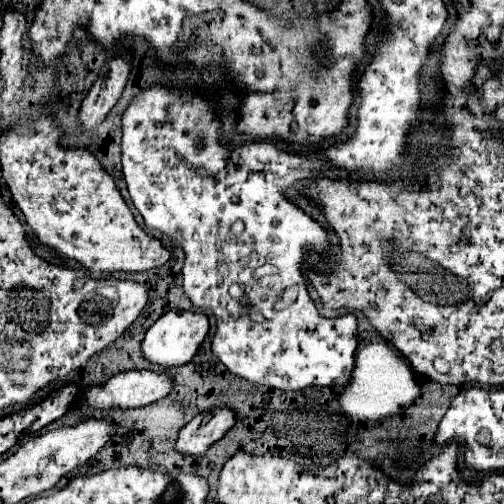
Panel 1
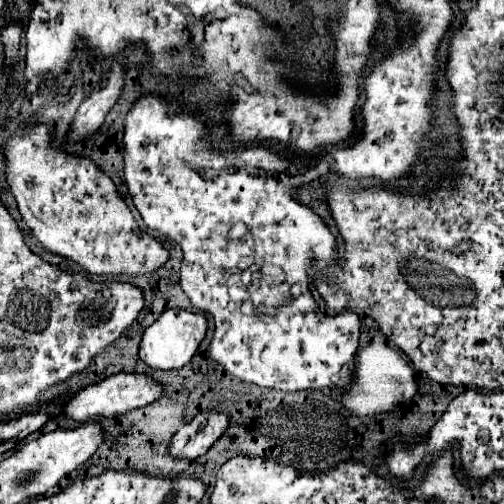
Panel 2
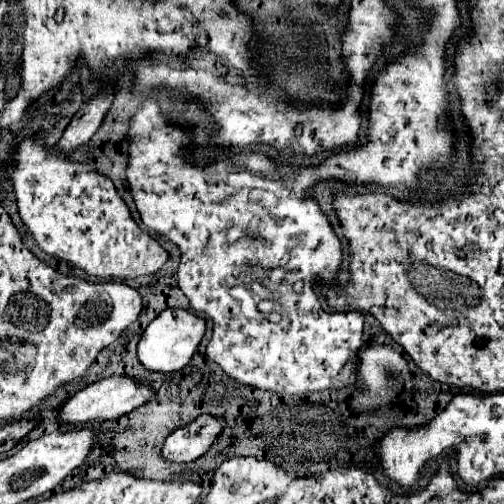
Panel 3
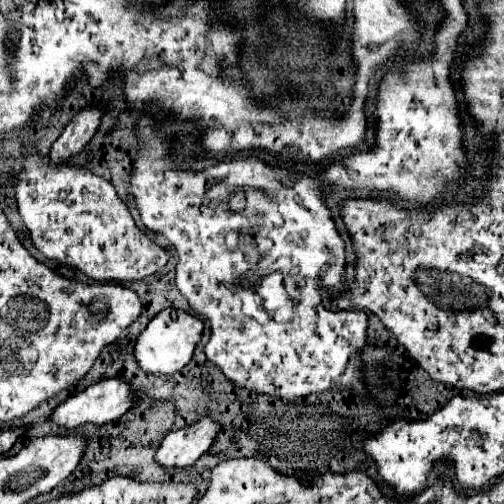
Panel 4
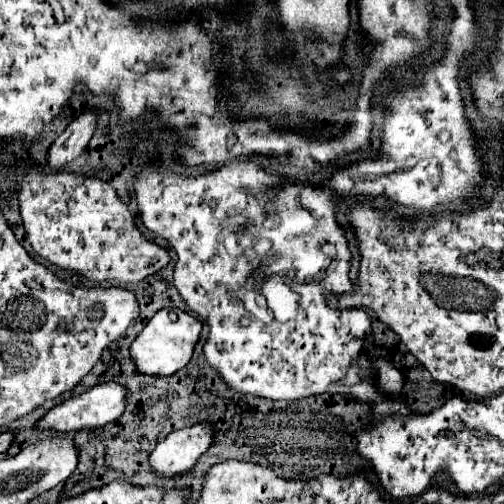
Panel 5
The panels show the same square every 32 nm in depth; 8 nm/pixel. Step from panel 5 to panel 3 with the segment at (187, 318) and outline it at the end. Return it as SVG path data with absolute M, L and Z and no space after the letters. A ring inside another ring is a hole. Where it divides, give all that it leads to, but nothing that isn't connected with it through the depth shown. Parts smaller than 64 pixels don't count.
M168 308L144 330L138 342L138 360L144 364L144 368L152 372L176 372L190 362L200 340L204 338L204 332L206 332L206 320L202 316L192 314L188 310Z

